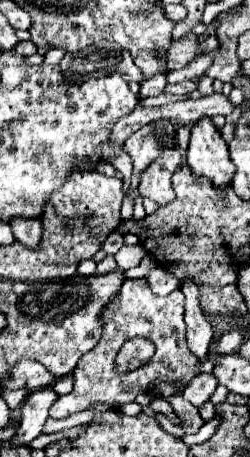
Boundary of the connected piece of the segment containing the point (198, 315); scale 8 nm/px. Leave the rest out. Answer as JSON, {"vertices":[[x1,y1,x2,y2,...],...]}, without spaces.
{"vertices":[[189,282,189,284,181,286,181,292,185,294,185,324,187,324,189,348,201,362,205,362,215,332,213,332,211,324,205,320,205,314,199,306,197,288]]}

